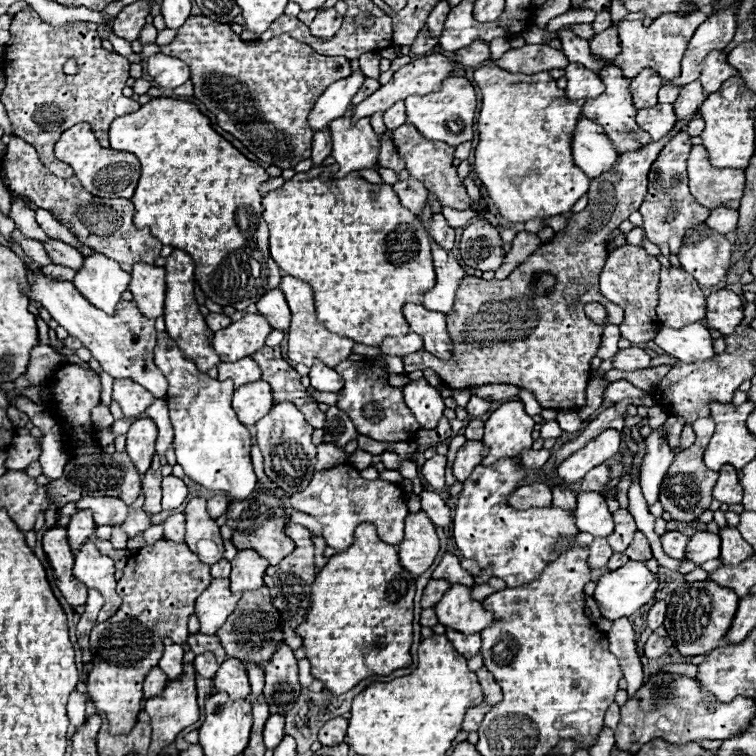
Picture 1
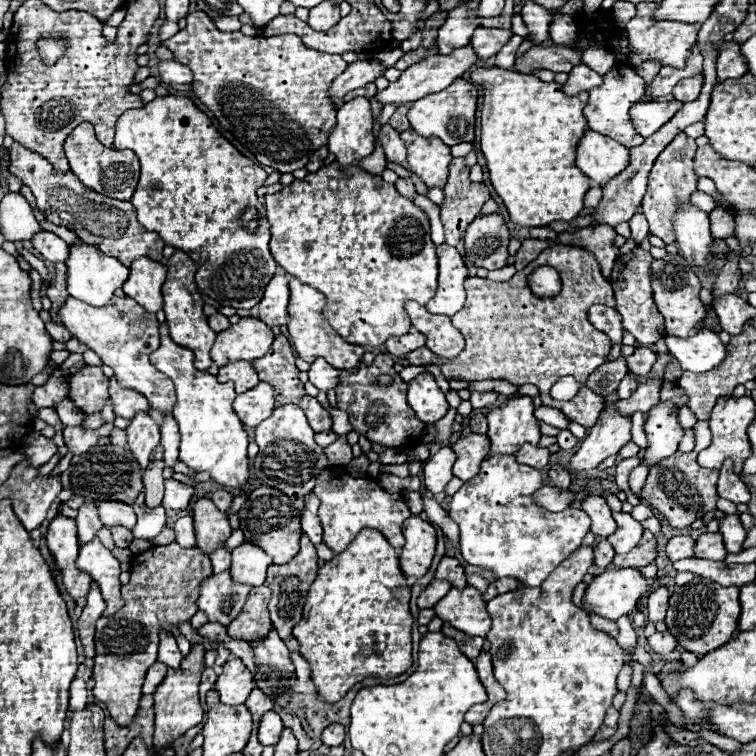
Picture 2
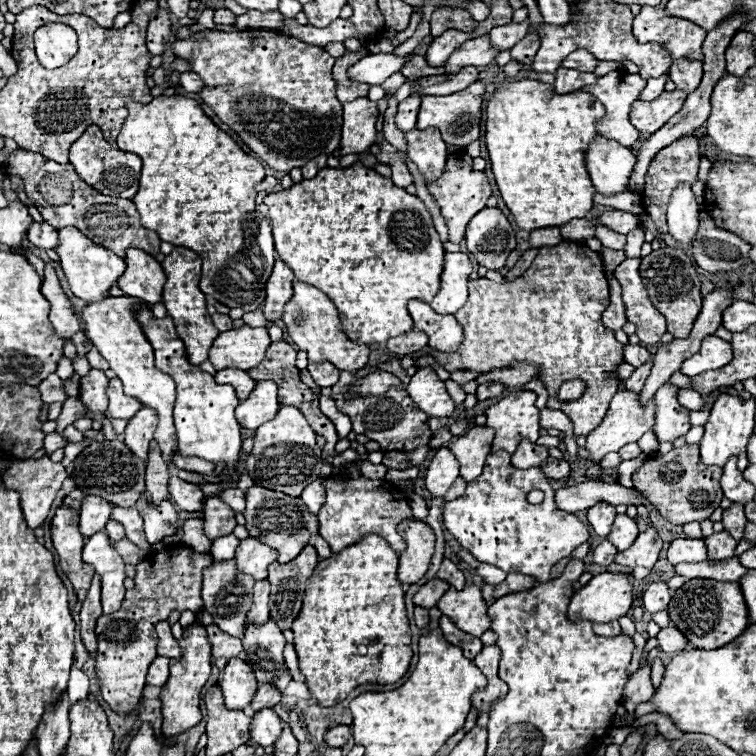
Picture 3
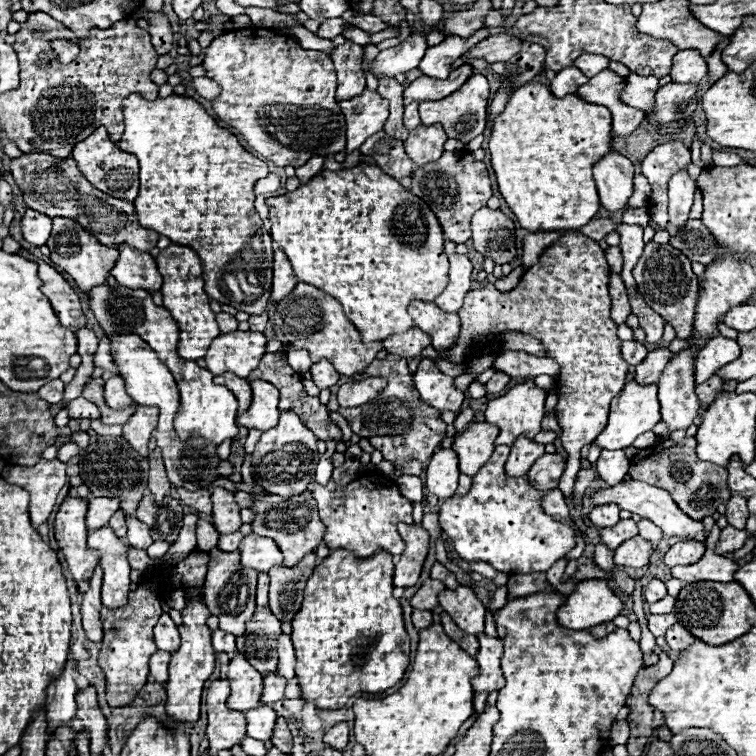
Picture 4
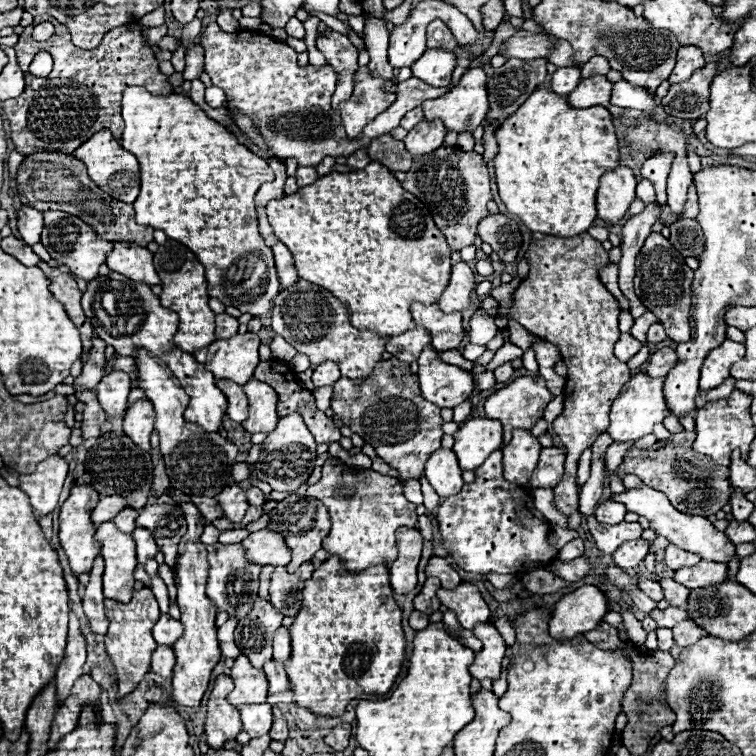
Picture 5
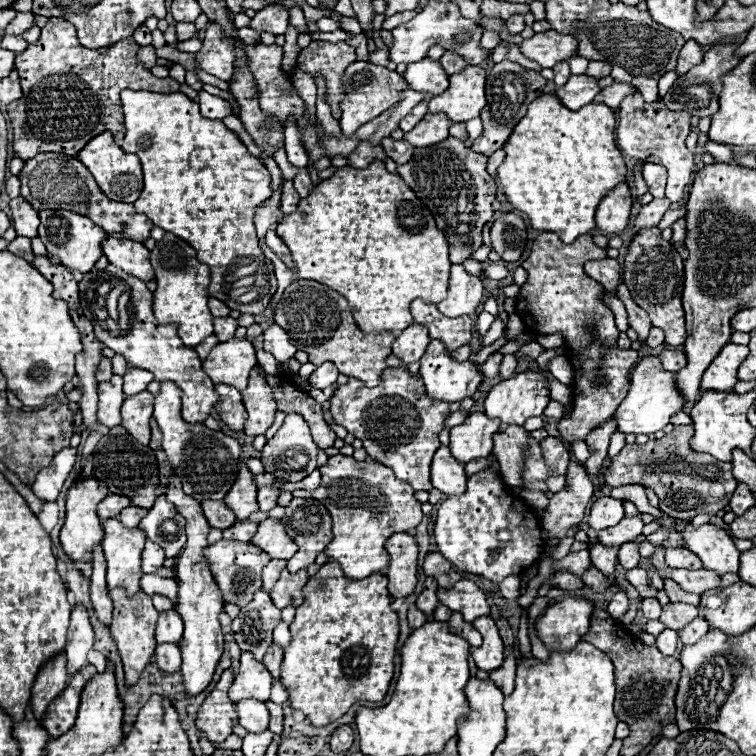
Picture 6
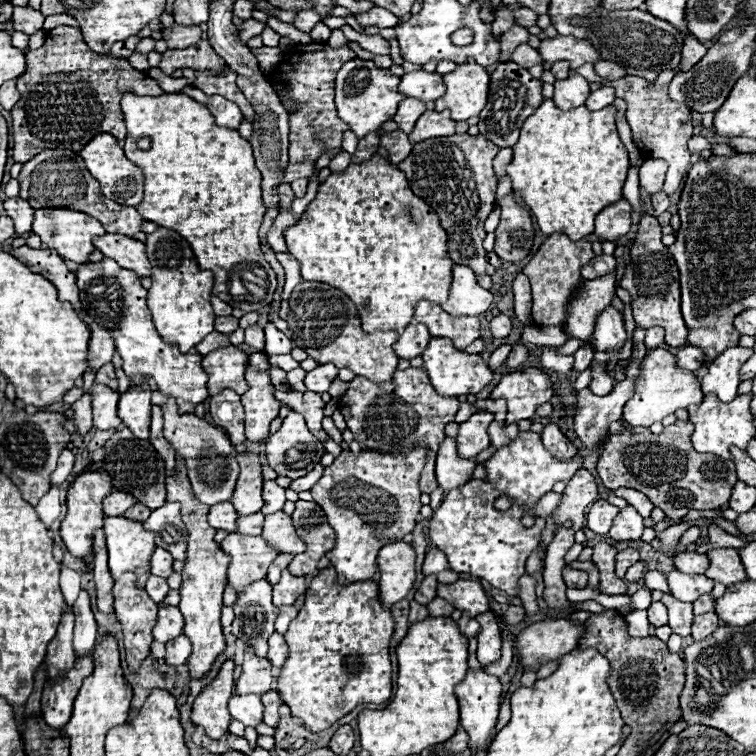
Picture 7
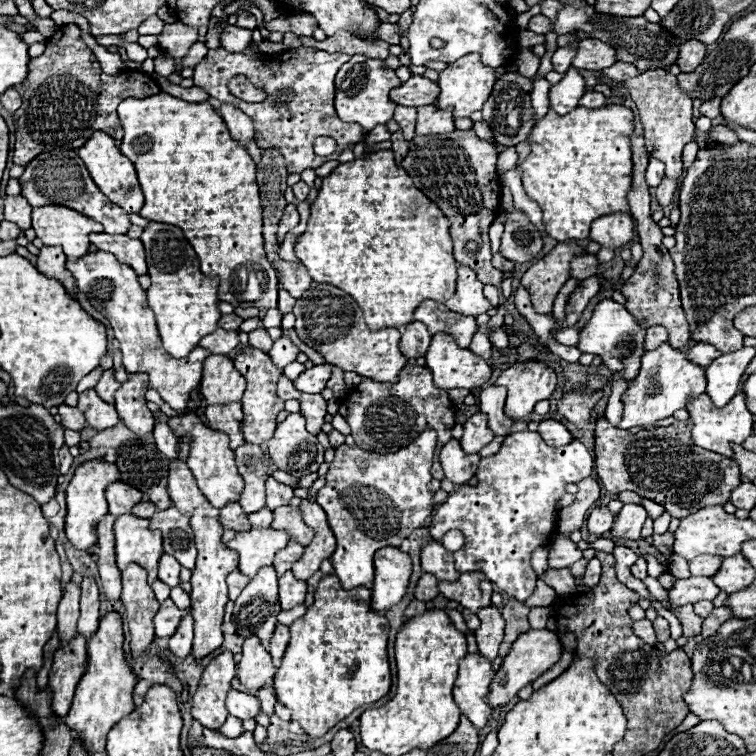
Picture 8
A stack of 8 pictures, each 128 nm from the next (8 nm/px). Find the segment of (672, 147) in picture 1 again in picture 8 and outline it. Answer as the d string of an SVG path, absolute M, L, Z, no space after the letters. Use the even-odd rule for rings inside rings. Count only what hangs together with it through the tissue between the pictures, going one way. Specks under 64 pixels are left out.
M650 158L648 162L648 168L646 168L646 180L648 180L648 186L650 188L656 188L664 178L664 164L658 162L656 158Z

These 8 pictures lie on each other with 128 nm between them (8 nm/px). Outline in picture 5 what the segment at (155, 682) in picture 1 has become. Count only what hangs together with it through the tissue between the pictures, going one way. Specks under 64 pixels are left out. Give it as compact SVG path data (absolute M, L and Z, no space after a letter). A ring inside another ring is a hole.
M158 646L152 654L152 672L170 678L172 670L174 670L176 658L174 658L174 650L170 646Z

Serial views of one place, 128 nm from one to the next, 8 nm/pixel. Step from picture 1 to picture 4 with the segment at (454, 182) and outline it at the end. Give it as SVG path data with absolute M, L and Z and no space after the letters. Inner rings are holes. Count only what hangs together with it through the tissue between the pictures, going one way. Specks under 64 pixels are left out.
M418 126L418 130L410 130L404 140L406 154L418 164L424 166L442 156L446 142L446 132L442 126Z

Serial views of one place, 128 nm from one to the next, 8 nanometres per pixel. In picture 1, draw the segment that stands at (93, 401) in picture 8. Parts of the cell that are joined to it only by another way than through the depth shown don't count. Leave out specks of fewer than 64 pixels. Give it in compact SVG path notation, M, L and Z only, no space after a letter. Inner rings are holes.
M114 380L112 398L120 404L126 418L138 418L154 402L154 396L146 388L130 380Z

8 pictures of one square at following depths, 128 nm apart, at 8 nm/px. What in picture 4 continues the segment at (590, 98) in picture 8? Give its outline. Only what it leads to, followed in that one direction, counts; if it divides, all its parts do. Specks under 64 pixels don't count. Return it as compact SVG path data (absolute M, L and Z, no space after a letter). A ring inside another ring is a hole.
M630 72L626 76L626 86L620 94L620 100L628 106L634 106L646 112L650 110L650 106L654 106L656 90L658 90L658 78L642 77Z

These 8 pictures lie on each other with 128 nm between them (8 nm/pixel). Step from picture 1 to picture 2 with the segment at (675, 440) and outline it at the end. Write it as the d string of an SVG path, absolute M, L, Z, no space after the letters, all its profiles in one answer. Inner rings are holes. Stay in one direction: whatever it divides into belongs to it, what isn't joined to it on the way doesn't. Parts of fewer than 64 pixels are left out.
M684 406L678 410L678 421L683 428L692 428L697 419L692 411L687 406Z

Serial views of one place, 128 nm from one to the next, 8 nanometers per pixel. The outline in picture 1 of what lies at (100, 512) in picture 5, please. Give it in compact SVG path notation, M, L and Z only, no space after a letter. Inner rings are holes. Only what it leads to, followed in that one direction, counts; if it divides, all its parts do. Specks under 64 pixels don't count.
M90 510L76 512L68 524L68 538L70 538L72 550L78 550L82 544L86 544L86 540L90 538L90 532L94 532L94 528L96 528L96 524L92 520Z

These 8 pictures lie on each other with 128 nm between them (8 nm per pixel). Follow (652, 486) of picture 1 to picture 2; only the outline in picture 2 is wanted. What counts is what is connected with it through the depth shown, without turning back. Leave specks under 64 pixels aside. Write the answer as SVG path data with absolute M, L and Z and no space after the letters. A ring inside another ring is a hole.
M658 402L652 406L644 428L650 444L644 456L644 464L648 466L672 456L684 436L684 428L678 424L678 406L672 402Z

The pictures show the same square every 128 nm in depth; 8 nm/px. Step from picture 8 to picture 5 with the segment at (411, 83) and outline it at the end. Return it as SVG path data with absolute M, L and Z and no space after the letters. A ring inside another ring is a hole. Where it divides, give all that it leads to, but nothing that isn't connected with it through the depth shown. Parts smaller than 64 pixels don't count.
M430 48L422 54L422 58L418 62L414 62L414 66L410 66L410 70L412 70L414 78L420 78L422 82L426 82L430 86L442 88L442 86L450 84L454 64L456 64L454 52Z

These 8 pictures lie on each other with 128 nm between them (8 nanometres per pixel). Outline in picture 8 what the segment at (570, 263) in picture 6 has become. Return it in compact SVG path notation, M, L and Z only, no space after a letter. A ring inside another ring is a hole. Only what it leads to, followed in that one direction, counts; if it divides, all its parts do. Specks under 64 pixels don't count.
M572 240L560 242L550 254L538 260L522 276L522 286L528 290L536 312L550 314L558 290L570 278L570 260L576 254L584 254L584 248Z

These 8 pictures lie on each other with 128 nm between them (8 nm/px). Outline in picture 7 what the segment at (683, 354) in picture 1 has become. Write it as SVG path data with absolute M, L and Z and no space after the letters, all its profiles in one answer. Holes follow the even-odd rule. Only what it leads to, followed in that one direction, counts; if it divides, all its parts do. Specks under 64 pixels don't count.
M742 346L724 350L714 362L708 364L706 374L702 376L702 392L704 394L712 392L722 402L734 400L738 384L740 384L738 370L750 358L750 354L754 354L754 350L742 348Z

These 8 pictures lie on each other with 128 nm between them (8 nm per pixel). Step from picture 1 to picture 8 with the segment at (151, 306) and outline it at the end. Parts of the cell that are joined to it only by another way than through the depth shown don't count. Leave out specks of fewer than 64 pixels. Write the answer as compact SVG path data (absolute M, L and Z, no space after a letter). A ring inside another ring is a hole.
M98 232L98 234L90 234L90 242L98 250L112 252L118 258L118 262L130 266L138 276L148 274L148 266L146 266L146 258L144 258L144 246L138 238L130 238L128 234Z

